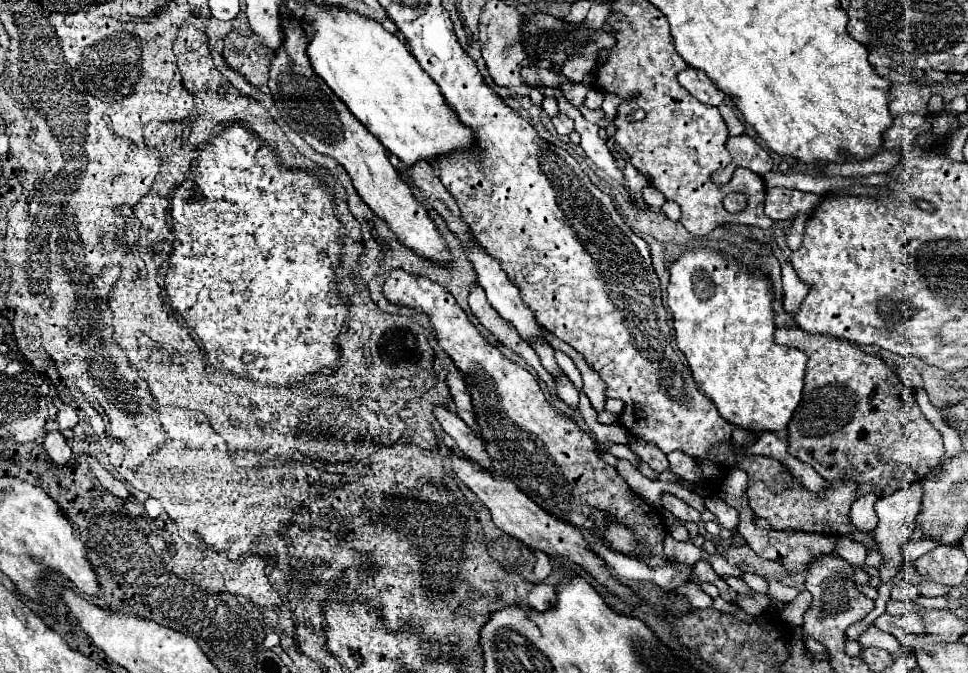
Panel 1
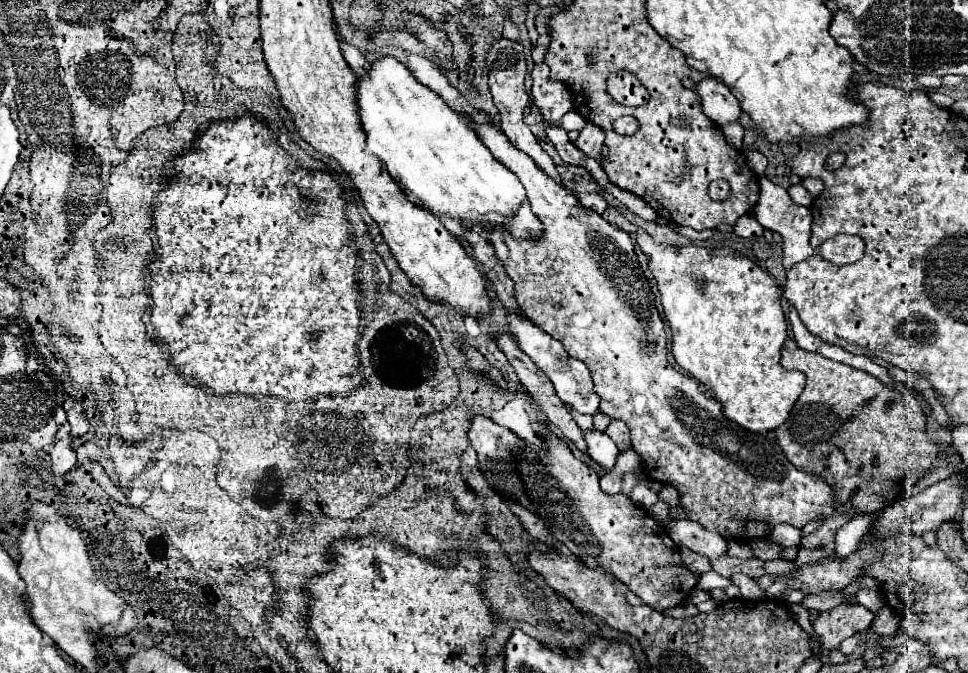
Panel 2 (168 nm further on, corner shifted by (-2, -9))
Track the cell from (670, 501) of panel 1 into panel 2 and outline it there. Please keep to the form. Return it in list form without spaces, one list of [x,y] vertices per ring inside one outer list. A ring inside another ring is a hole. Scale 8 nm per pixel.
[[[675,520],[669,524],[669,538],[677,546],[687,546],[693,552],[707,556],[709,560],[719,558],[727,552],[727,542],[717,534],[705,530],[699,522],[693,520]]]

